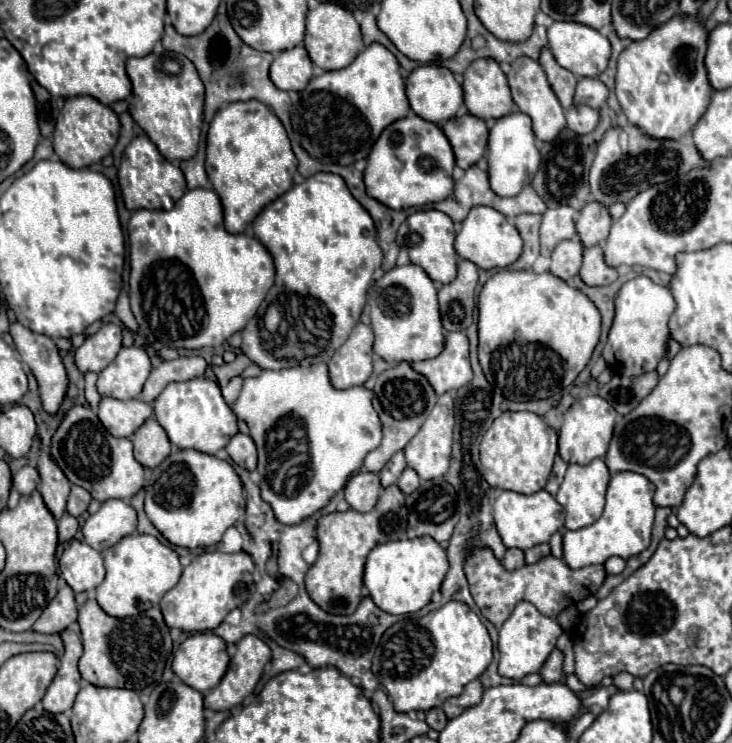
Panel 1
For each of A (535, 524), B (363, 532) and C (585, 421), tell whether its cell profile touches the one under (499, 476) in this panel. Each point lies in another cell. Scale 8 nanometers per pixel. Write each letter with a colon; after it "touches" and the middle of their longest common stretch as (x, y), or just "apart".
A: touches (520, 492)
B: apart
C: touches (557, 442)

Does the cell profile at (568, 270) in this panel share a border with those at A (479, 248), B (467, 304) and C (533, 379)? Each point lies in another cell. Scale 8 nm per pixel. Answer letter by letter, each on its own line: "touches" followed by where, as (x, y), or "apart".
A: apart
B: apart
C: touches (555, 276)

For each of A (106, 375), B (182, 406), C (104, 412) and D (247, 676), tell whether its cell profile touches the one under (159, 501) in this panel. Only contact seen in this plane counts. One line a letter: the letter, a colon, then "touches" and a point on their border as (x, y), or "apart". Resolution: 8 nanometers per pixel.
A: apart
B: touches (200, 451)
C: apart
D: apart

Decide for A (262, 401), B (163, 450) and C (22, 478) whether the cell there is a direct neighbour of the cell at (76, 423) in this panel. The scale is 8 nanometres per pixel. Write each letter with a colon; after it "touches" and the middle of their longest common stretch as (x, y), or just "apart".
A: apart
B: touches (134, 455)
C: apart

